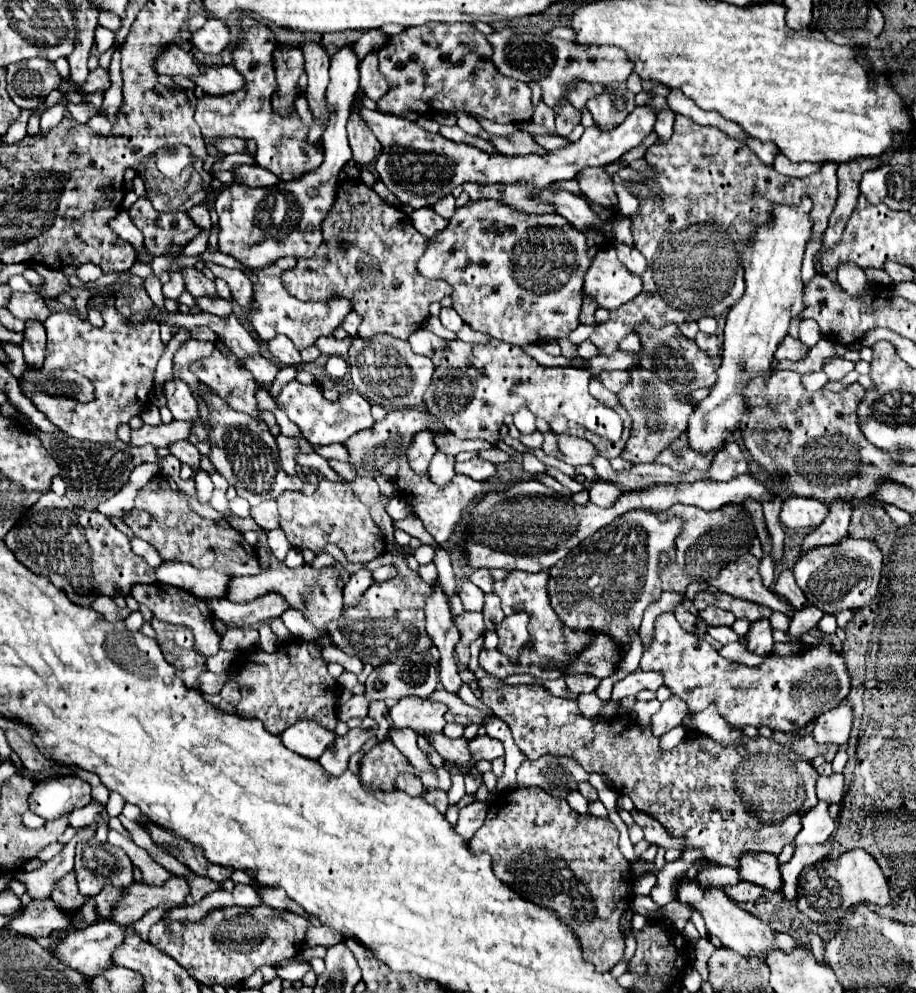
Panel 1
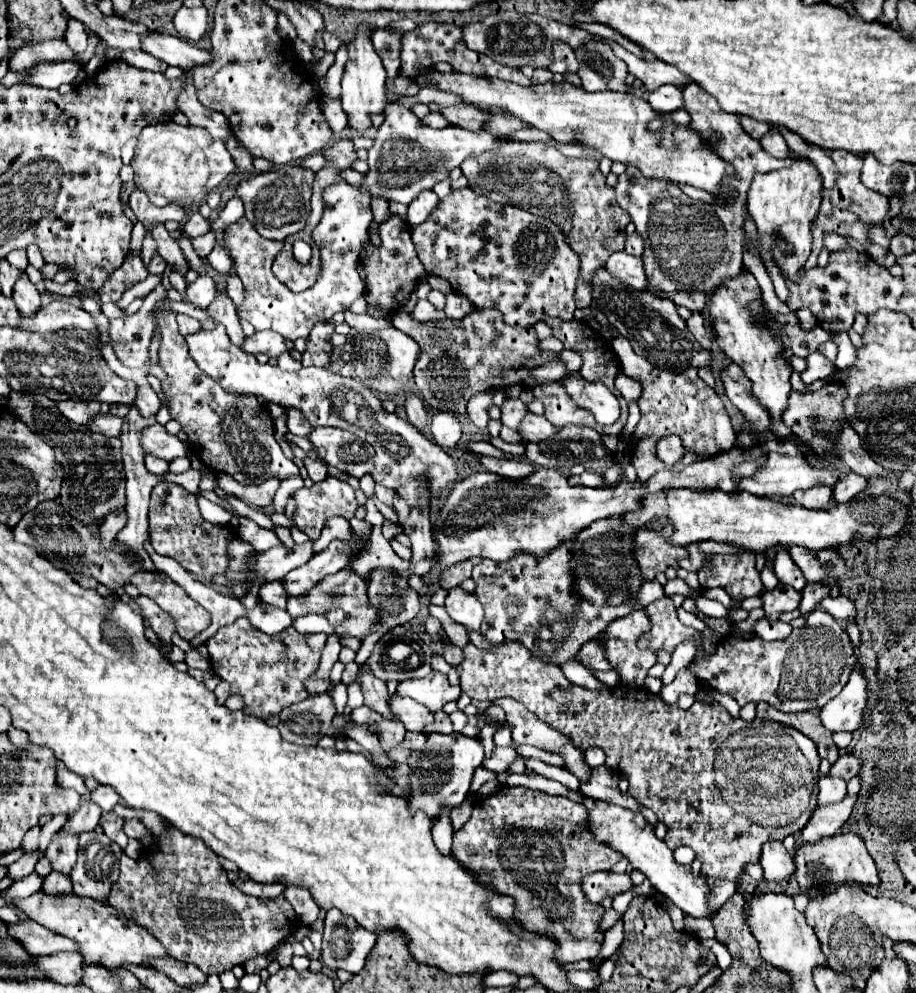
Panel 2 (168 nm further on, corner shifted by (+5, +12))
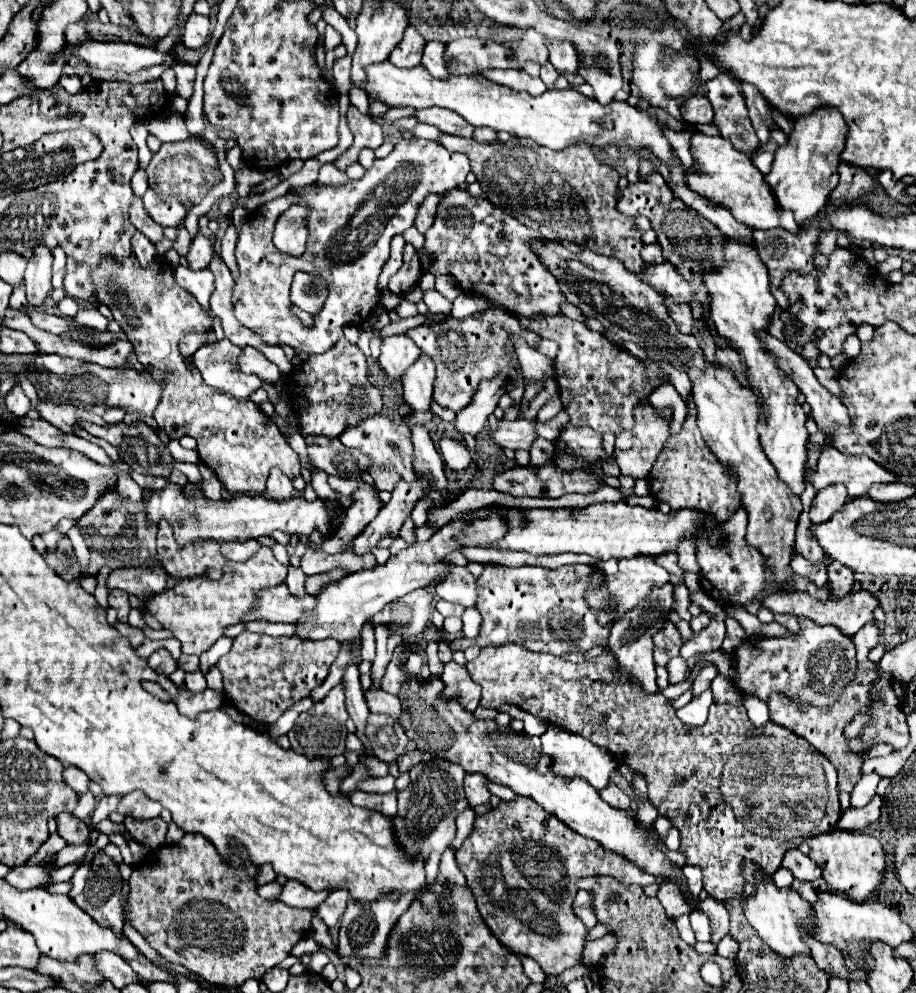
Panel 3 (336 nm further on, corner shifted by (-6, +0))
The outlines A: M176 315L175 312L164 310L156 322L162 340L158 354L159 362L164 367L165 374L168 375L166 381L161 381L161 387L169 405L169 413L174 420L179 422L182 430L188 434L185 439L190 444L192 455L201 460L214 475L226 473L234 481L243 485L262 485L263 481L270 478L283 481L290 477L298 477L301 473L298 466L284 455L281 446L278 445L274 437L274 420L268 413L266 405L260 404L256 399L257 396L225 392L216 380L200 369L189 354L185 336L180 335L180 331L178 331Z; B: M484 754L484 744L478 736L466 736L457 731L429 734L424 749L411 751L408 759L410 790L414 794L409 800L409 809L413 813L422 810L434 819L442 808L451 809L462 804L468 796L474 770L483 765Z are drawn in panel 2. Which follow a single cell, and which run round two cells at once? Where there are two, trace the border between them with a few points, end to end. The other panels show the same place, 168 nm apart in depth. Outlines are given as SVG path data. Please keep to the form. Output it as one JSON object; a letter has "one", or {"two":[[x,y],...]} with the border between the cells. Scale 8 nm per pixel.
{"A":"one","B":"one"}

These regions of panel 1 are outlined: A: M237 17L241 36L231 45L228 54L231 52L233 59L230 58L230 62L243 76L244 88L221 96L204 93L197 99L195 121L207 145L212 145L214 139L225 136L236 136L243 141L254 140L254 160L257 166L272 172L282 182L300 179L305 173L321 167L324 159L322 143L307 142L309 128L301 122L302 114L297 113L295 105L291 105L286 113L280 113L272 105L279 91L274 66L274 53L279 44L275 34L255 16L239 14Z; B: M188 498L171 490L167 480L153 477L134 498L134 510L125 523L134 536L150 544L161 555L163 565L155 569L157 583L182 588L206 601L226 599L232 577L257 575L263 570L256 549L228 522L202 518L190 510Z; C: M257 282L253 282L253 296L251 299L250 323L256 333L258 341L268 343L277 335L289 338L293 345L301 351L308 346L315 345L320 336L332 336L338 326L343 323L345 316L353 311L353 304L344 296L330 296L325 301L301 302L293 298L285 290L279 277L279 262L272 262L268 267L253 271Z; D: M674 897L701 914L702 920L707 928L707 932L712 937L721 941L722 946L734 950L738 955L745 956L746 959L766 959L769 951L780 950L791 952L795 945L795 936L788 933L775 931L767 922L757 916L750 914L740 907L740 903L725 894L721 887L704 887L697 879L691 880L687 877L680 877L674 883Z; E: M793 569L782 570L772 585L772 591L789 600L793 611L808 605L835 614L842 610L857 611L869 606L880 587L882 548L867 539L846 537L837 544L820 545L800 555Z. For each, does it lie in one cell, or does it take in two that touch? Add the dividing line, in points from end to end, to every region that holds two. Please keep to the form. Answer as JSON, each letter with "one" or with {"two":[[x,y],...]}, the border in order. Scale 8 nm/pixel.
{"A":"one","B":{"two":[[164,561],[181,561],[190,563],[197,568],[211,567],[224,571],[231,577]]},"C":"one","D":"one","E":{"two":[[792,570],[794,580],[808,604]]}}

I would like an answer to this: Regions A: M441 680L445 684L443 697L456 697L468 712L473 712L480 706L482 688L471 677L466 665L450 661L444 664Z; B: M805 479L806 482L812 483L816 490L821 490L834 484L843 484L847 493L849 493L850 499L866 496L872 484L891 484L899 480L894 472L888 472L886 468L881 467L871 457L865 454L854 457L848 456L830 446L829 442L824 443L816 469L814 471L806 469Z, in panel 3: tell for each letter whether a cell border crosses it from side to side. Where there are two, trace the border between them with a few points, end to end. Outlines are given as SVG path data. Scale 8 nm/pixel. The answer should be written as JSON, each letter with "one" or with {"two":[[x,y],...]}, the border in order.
{"A":"one","B":"one"}

